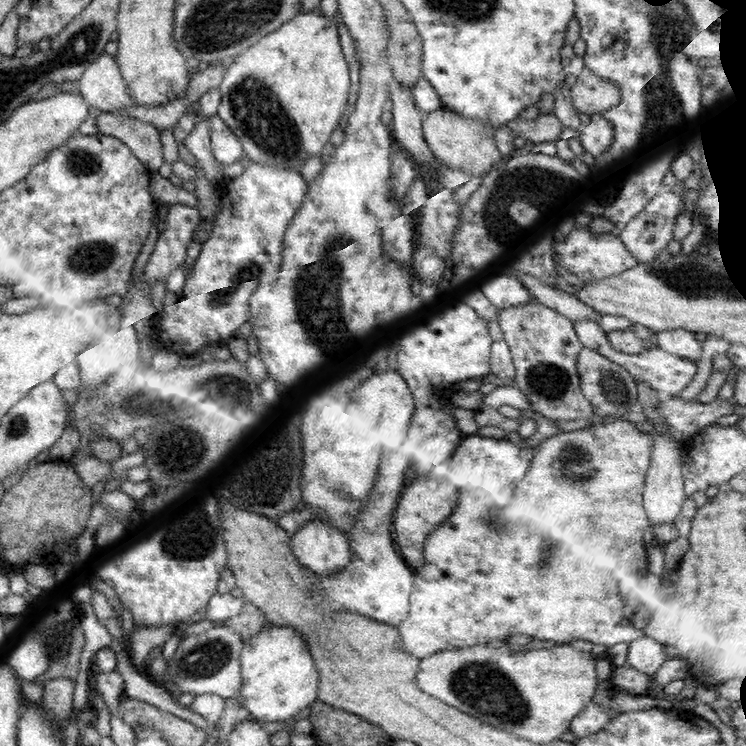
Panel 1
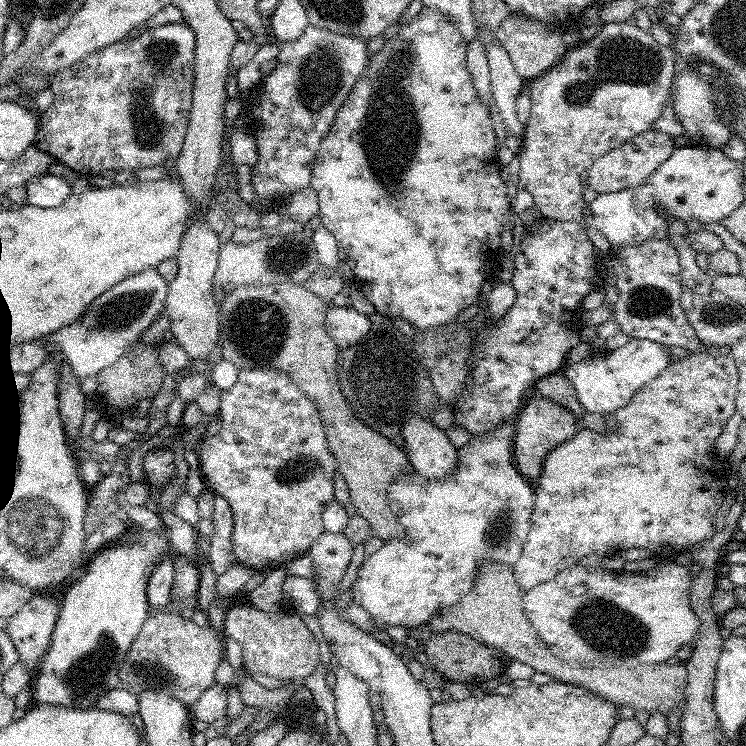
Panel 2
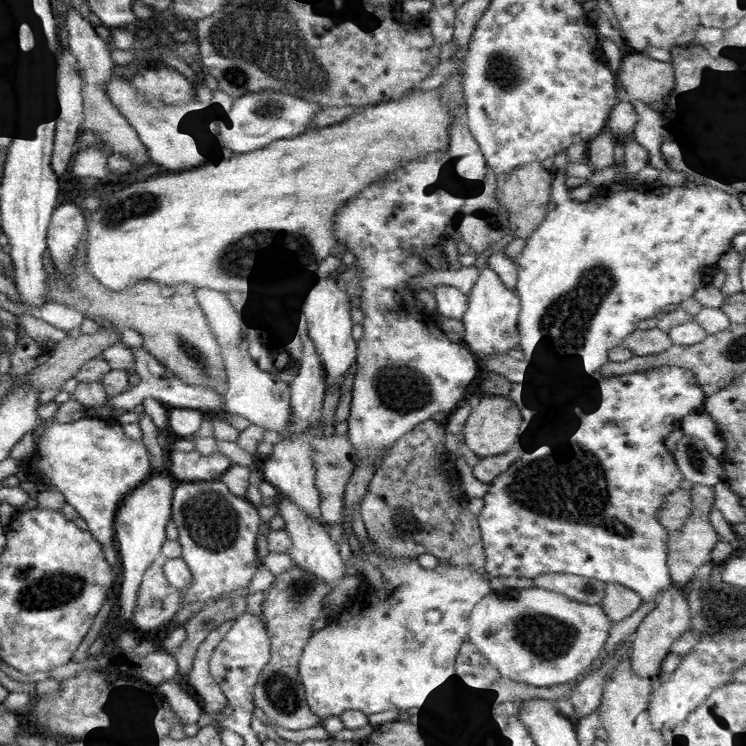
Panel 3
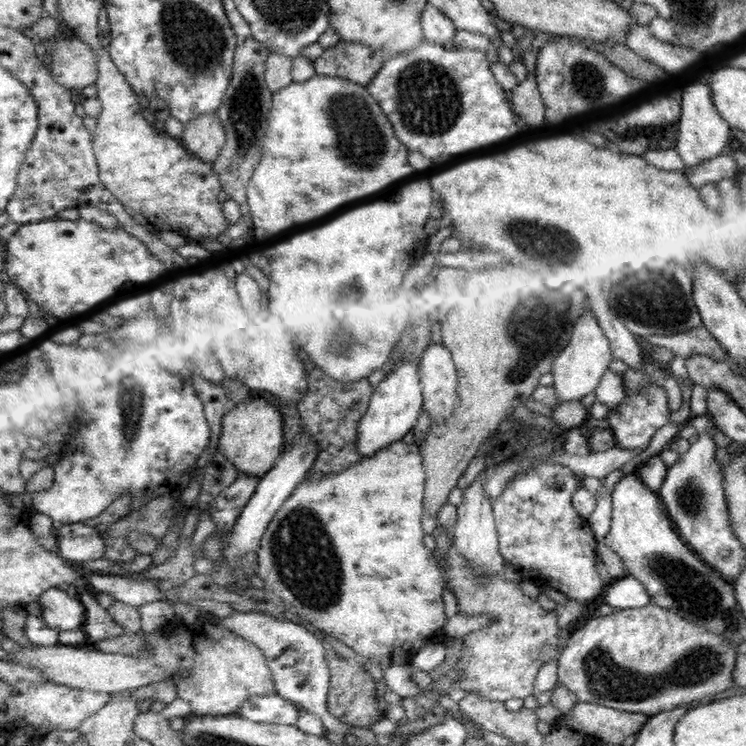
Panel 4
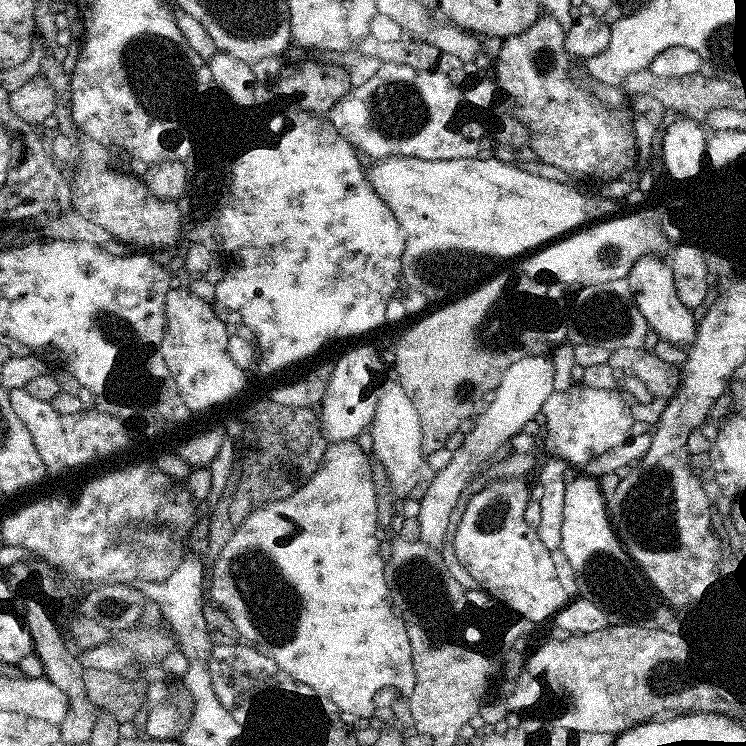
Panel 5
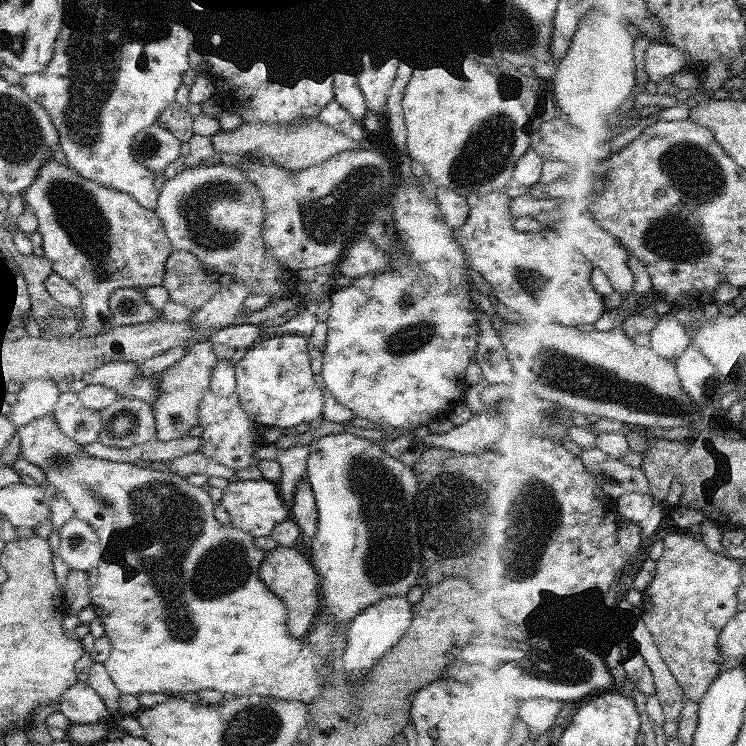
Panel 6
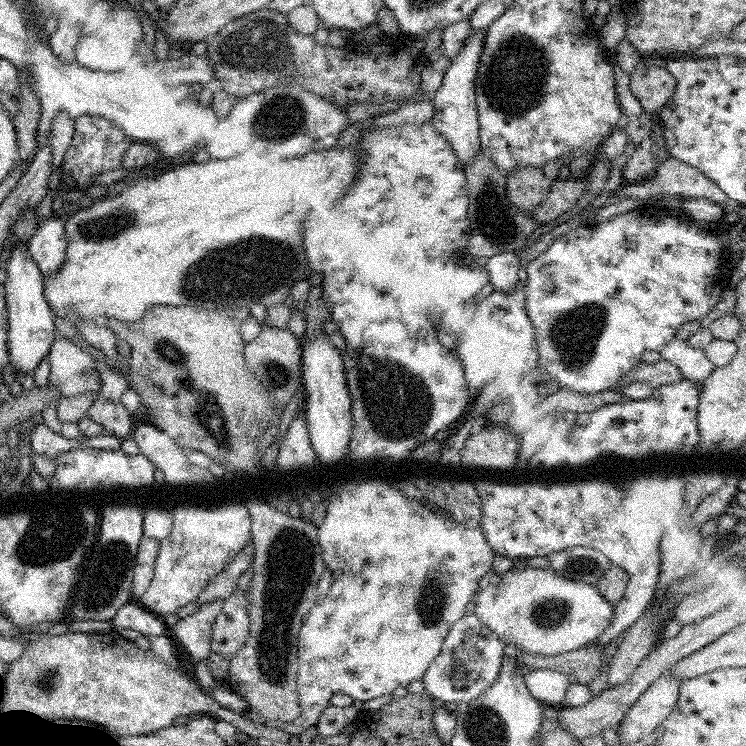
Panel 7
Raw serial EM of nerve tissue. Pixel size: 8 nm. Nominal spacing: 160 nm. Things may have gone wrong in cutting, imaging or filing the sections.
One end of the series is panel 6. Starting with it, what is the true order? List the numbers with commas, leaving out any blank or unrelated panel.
6, 1, 2, 4, 5, 7, 3

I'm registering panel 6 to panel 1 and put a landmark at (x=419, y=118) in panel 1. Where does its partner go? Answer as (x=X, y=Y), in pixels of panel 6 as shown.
(x=340, y=135)

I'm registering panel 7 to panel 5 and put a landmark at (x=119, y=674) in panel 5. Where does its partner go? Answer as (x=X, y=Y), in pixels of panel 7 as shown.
(x=593, y=640)

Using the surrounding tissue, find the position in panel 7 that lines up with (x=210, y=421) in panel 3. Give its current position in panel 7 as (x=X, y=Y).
(x=207, y=455)

